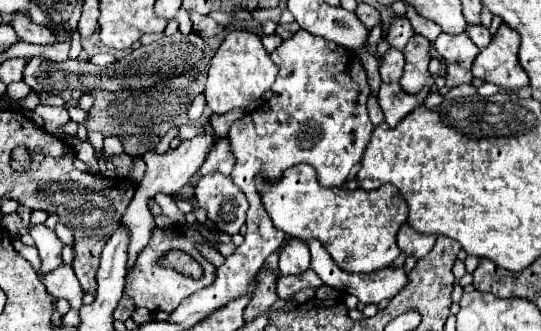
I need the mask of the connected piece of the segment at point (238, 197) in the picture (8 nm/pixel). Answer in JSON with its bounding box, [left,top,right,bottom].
[196,173,246,235]

